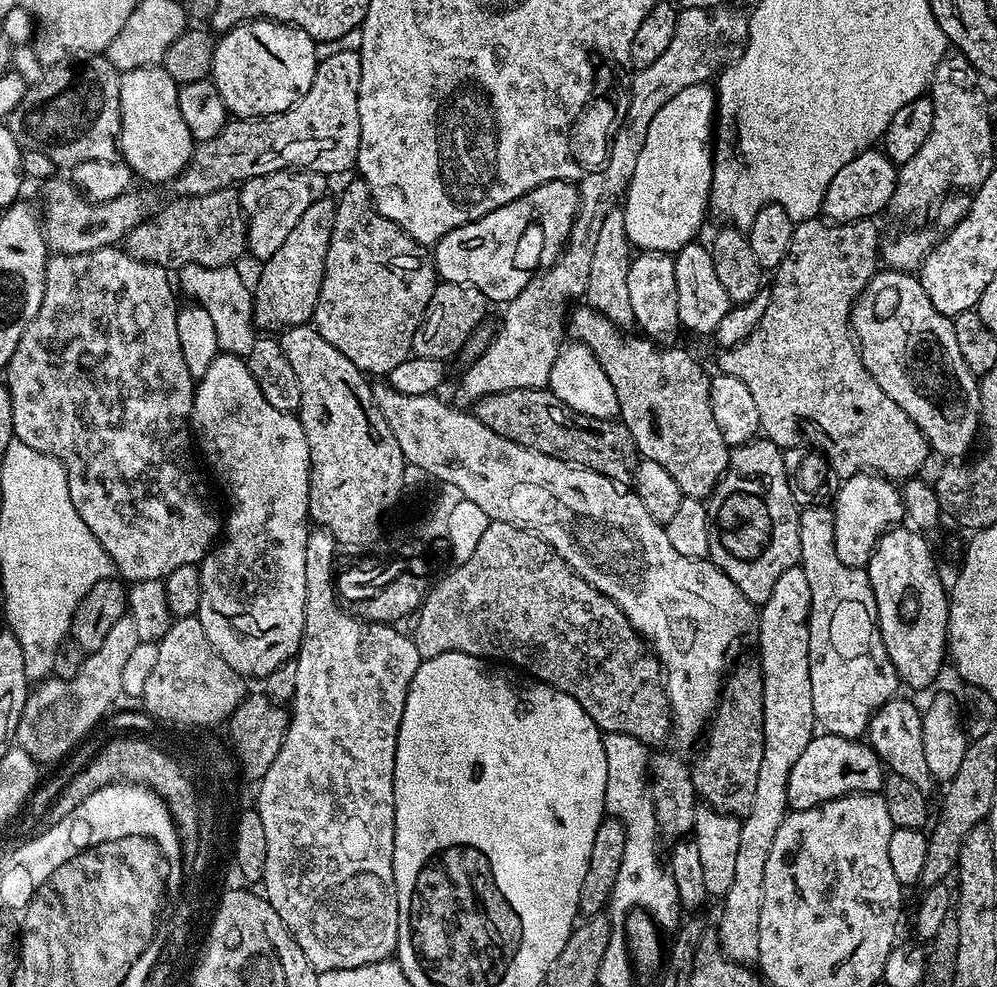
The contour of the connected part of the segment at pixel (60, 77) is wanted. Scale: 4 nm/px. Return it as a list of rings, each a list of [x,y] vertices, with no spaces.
[[[104,54],[53,64],[6,117],[7,126],[21,149],[47,154],[60,170],[71,170],[82,162],[119,160],[121,75]]]

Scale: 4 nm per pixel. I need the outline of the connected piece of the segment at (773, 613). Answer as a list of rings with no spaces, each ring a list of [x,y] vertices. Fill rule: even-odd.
[[[799,566],[778,574],[778,582],[774,582],[770,598],[766,598],[766,602],[758,608],[758,627],[754,636],[760,639],[758,663],[764,675],[762,766],[758,769],[754,802],[750,802],[750,810],[740,820],[734,879],[730,890],[722,898],[724,909],[720,912],[720,928],[718,927],[720,949],[734,962],[745,966],[755,965],[760,959],[758,922],[762,910],[766,858],[770,858],[770,846],[774,846],[774,834],[778,834],[778,826],[782,826],[790,811],[786,798],[790,770],[794,770],[794,762],[798,762],[802,750],[806,750],[818,728],[814,714],[814,694],[810,694],[808,615],[811,609],[810,581],[806,578],[806,570]]]

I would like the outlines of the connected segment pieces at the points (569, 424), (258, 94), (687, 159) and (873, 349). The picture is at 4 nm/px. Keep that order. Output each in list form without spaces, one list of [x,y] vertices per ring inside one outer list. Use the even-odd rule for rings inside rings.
[[[547,387],[515,388],[505,392],[495,392],[482,400],[475,401],[474,415],[486,426],[490,426],[490,430],[502,434],[502,438],[510,438],[522,446],[533,448],[559,460],[565,460],[567,464],[578,464],[582,468],[589,468],[611,480],[631,481],[636,471],[638,463],[636,443],[623,422],[619,419],[599,420],[590,418],[586,414],[578,414],[578,410],[570,410],[570,406],[566,406],[566,402],[562,402],[553,392],[548,391]]]
[[[247,20],[216,40],[210,79],[218,86],[218,94],[222,94],[222,102],[226,102],[233,117],[255,118],[285,112],[304,97],[314,82],[318,63],[315,56],[316,43],[303,28],[296,28],[293,24],[280,24],[276,20]]]
[[[711,83],[695,84],[686,86],[686,90],[678,90],[658,114],[654,114],[654,122],[650,122],[650,130],[646,134],[646,146],[642,146],[642,154],[638,154],[638,166],[634,166],[634,174],[628,183],[627,193],[622,201],[622,209],[625,214],[626,234],[631,247],[636,250],[646,252],[666,252],[676,254],[680,249],[693,243],[700,232],[700,227],[704,224],[704,211],[709,211],[710,197],[712,195],[712,153],[714,151],[714,121],[718,116],[718,92]]]
[[[880,270],[871,282],[855,297],[850,308],[850,328],[860,349],[860,357],[869,374],[910,414],[910,418],[928,439],[933,453],[944,458],[964,458],[981,431],[980,381],[970,366],[964,364],[958,348],[953,317],[944,316],[930,302],[920,284],[919,275],[911,272]]]

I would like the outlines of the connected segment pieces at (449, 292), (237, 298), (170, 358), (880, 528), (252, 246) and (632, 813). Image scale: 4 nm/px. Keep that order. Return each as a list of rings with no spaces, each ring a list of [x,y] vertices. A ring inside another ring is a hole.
[[[437,283],[424,311],[420,330],[414,334],[412,355],[451,361],[451,356],[455,352],[459,353],[472,333],[485,323],[484,315],[487,314],[488,308],[490,308],[490,301],[472,284]]]
[[[188,264],[185,268],[179,269],[178,288],[181,293],[184,291],[189,296],[187,298],[189,301],[201,304],[206,314],[210,314],[214,330],[218,330],[220,352],[247,358],[254,342],[258,339],[258,332],[254,327],[252,315],[252,292],[249,285],[248,288],[244,285],[243,278],[234,269],[232,266],[211,268],[201,264]]]
[[[120,246],[90,250],[86,254],[58,252],[49,255],[42,306],[38,306],[38,314],[32,319],[30,326],[26,326],[18,342],[18,350],[14,350],[6,369],[10,406],[14,410],[13,437],[26,442],[26,446],[34,446],[34,450],[42,454],[53,456],[63,466],[68,475],[70,502],[74,502],[78,518],[82,518],[82,522],[90,526],[90,534],[94,534],[94,538],[98,538],[98,542],[106,550],[106,554],[112,560],[113,569],[128,582],[163,580],[165,576],[178,570],[178,566],[199,565],[212,551],[222,532],[221,517],[220,520],[216,517],[211,502],[204,497],[208,492],[208,484],[196,465],[197,457],[194,455],[194,444],[190,439],[194,378],[186,370],[182,348],[178,346],[177,293],[174,291],[173,281],[172,284],[168,281],[168,276],[169,269],[142,262]]]
[[[871,470],[849,476],[841,484],[834,496],[834,546],[846,566],[864,568],[885,532],[905,519],[904,497],[893,481]]]
[[[296,170],[272,172],[268,176],[255,176],[239,185],[240,208],[244,211],[244,223],[248,226],[247,251],[257,262],[268,260],[286,242],[290,230],[298,226],[298,218],[306,214],[314,202],[325,199],[329,177],[322,172]]]
[[[610,732],[604,736],[606,750],[606,794],[604,795],[604,811],[609,817],[618,819],[626,830],[626,848],[622,850],[622,866],[618,870],[618,878],[614,882],[611,903],[623,910],[632,910],[648,896],[646,911],[661,929],[675,929],[682,920],[678,890],[675,889],[674,878],[669,869],[662,866],[662,858],[656,853],[658,829],[656,815],[652,809],[652,797],[646,791],[646,781],[650,776],[650,748],[638,738],[630,734]],[[645,872],[648,875],[648,888],[644,884],[636,884],[636,875]]]

